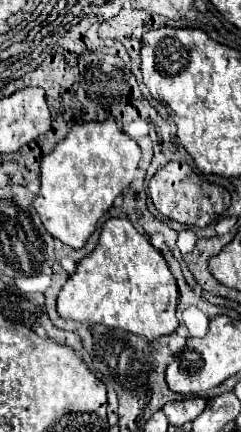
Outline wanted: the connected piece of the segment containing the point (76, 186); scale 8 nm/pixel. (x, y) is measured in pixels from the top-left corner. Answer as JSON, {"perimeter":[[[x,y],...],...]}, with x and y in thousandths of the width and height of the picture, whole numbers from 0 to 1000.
{"perimeter":[[[469,271],[303,289],[278,317],[170,368],[170,442],[137,475],[203,544],[303,576],[336,576],[394,535],[419,498],[552,419],[577,368],[577,336],[485,294]]]}

